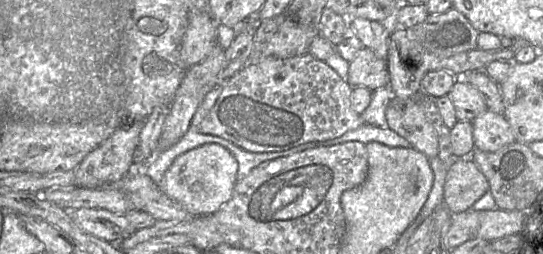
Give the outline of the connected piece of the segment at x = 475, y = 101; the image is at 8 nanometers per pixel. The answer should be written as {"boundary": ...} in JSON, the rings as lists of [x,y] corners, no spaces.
{"boundary":[[[457,77],[448,96],[455,108],[457,121],[473,121],[488,110],[481,93],[461,77]]]}

